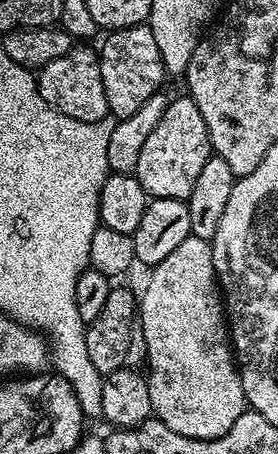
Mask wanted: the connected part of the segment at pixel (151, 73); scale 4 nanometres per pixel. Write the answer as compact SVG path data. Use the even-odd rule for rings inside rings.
M148 23L110 31L99 47L99 74L103 74L103 94L107 94L109 116L122 120L131 118L147 98L162 91L161 83L167 80L163 58L159 58L159 45L151 34Z

